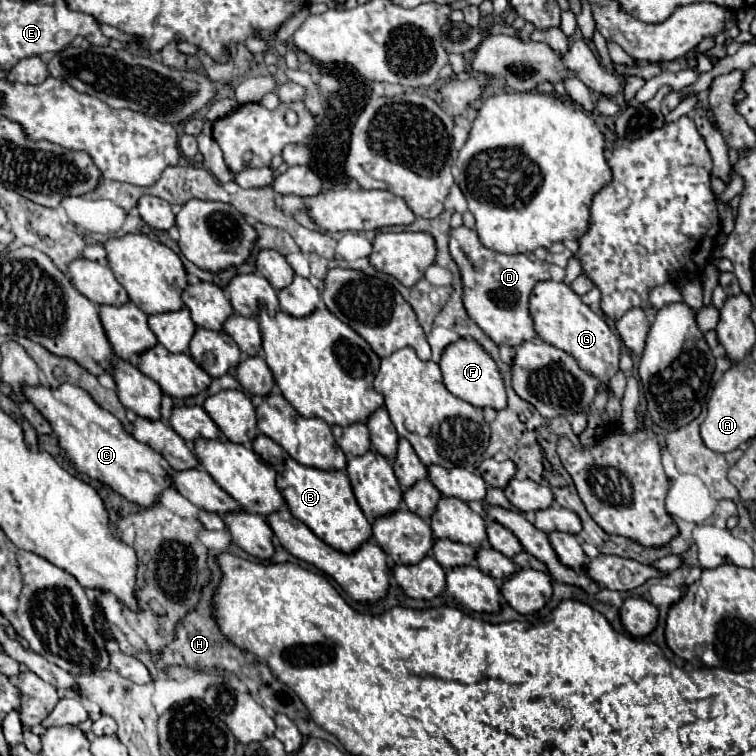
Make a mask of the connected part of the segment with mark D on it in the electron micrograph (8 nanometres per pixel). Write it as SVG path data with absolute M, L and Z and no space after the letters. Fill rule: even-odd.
M460 226L450 232L450 254L460 268L464 282L464 306L470 318L496 342L518 346L536 338L534 322L528 312L528 298L536 282L548 280L548 262L528 254L500 254L480 244L472 228Z

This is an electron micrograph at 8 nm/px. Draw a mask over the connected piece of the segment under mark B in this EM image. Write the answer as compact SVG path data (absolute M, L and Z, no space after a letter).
M288 458L284 464L284 474L278 478L278 488L282 490L294 518L302 520L320 540L332 548L338 548L338 552L354 552L358 544L366 544L366 540L372 538L372 526L354 500L350 480L344 472L308 468Z

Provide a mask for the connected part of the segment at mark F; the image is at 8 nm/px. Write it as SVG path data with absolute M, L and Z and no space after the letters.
M460 338L458 342L450 344L442 352L440 368L444 374L444 384L454 396L470 402L476 408L492 408L492 410L506 408L506 390L500 370L496 362L490 358L490 354L478 342L470 338Z

